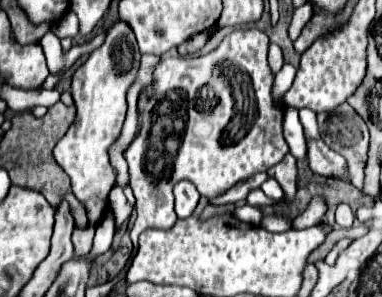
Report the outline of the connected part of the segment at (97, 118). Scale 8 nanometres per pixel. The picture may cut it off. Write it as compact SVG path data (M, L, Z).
M117 22L107 30L105 44L91 52L85 64L77 68L73 74L71 94L75 100L75 122L69 126L67 134L57 142L53 156L57 164L67 172L71 178L71 192L73 196L85 206L89 226L87 228L75 228L73 230L73 248L75 256L85 256L91 252L95 228L101 222L105 210L109 208L109 192L115 186L113 166L109 166L109 146L117 142L123 122L125 122L125 94L129 92L129 84L133 84L133 78L137 78L141 54L137 50L135 36L131 28L125 22Z

